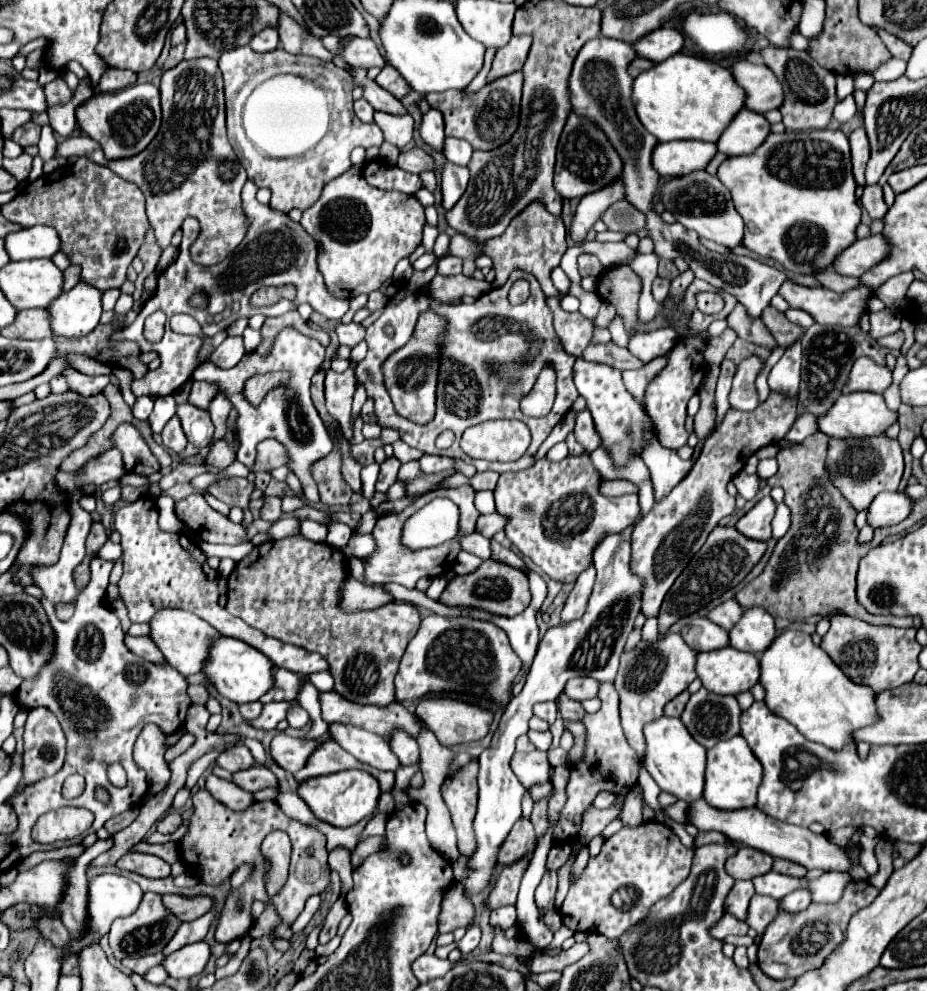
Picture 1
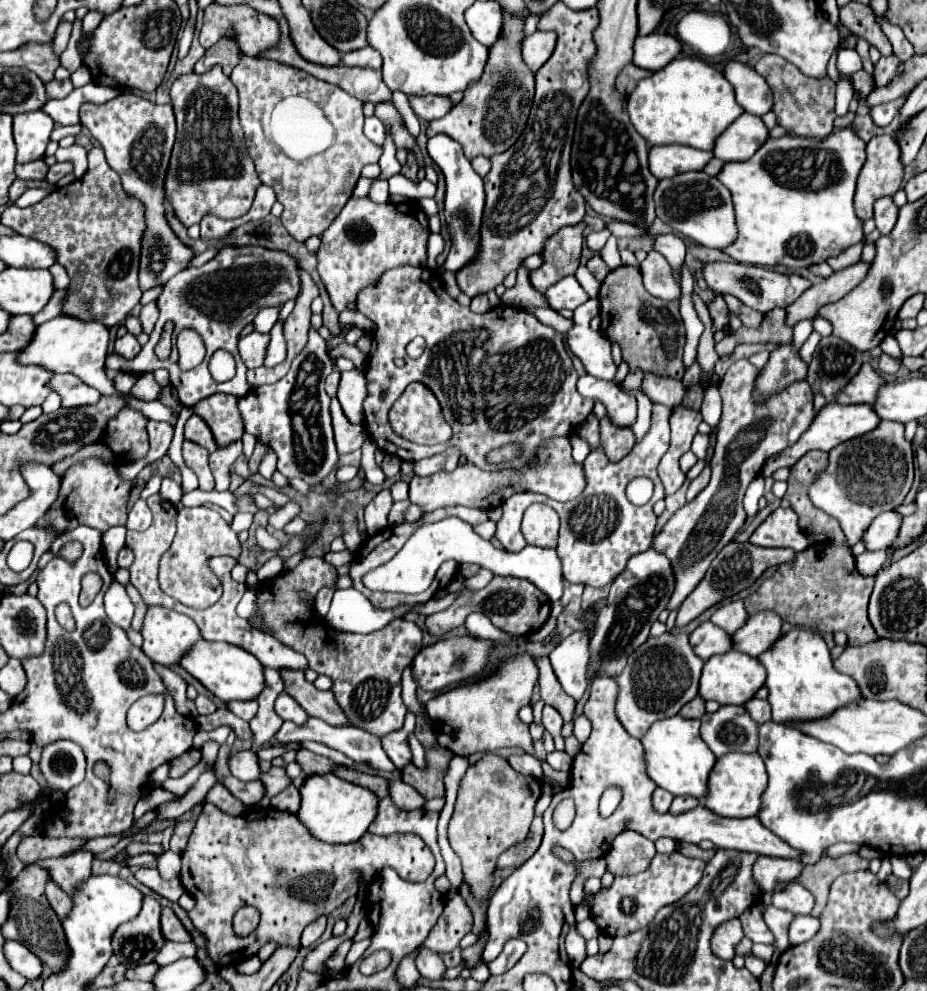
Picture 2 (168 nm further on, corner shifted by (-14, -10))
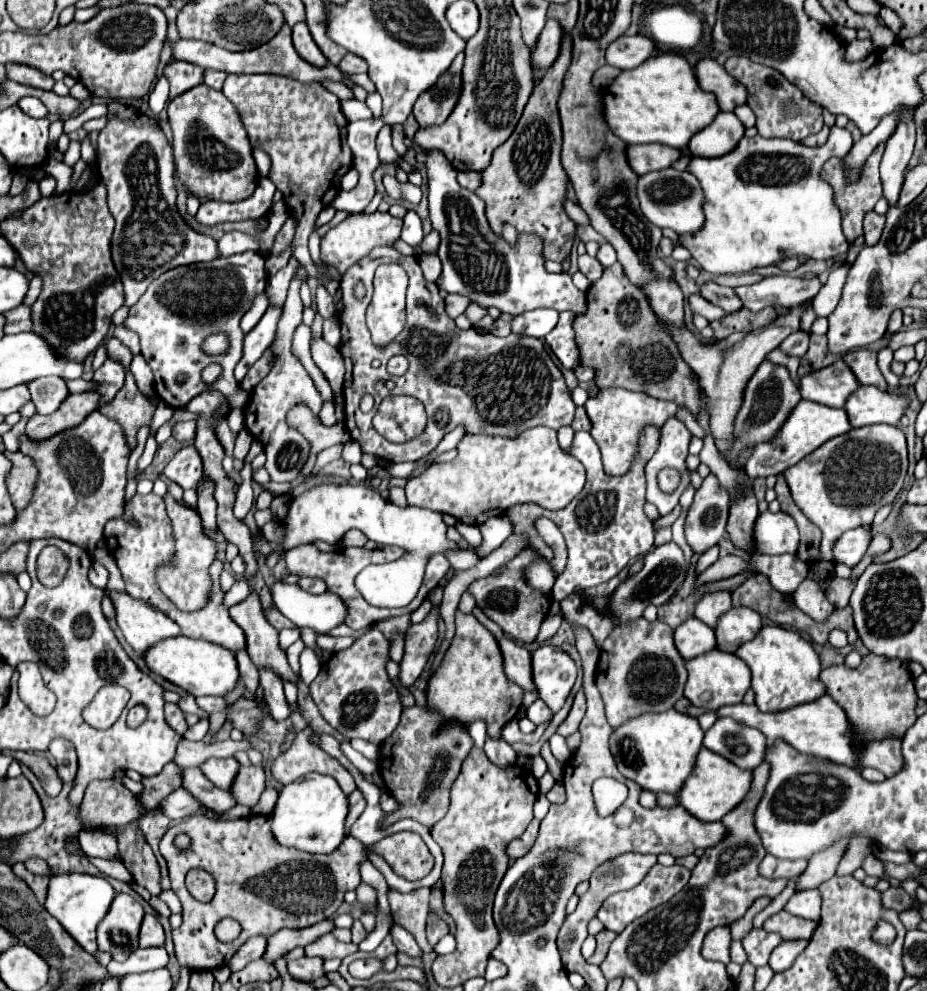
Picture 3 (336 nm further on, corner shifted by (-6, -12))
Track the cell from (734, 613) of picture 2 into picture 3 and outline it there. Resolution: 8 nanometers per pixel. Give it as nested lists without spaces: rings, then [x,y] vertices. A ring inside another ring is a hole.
[[[716,592],[716,594],[708,594],[704,596],[698,604],[696,604],[696,618],[702,620],[704,624],[708,624],[710,628],[716,628],[718,618],[722,614],[726,614],[732,608],[732,600],[730,600],[730,592]]]

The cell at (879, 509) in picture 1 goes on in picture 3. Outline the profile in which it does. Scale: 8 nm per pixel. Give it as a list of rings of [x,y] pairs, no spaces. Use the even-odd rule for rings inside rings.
[[[864,526],[852,528],[836,540],[834,560],[844,562],[846,566],[854,568],[866,554],[870,542],[872,542],[872,528],[864,528]]]

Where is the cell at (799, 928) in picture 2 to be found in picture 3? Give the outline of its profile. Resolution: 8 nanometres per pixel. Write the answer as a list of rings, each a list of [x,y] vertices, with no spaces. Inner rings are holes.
[[[794,938],[794,940],[782,940],[782,944],[778,944],[770,956],[770,968],[774,972],[782,972],[786,968],[790,968],[790,964],[796,960],[796,956],[808,946],[806,938]]]

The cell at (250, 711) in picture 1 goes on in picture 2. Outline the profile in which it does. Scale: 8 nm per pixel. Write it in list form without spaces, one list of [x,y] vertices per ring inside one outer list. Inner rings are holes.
[[[254,700],[254,702],[228,702],[228,704],[226,704],[226,708],[228,708],[232,714],[240,716],[242,720],[250,722],[250,720],[256,716],[258,702],[256,702],[256,700]]]

